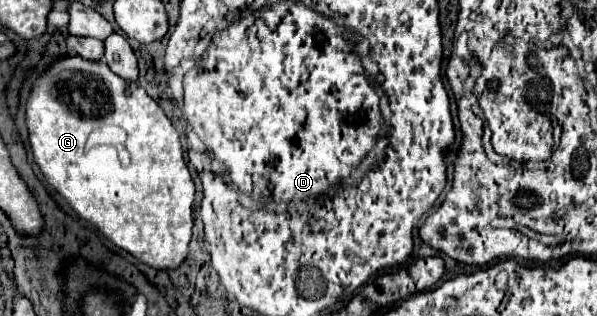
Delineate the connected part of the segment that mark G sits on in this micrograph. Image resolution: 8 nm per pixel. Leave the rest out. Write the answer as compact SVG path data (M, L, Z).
M66 56L56 60L52 68L36 80L28 98L26 126L36 164L82 220L96 226L116 246L156 270L174 270L186 260L194 224L194 182L182 156L178 132L144 88L134 88L134 84L116 76L104 62Z

